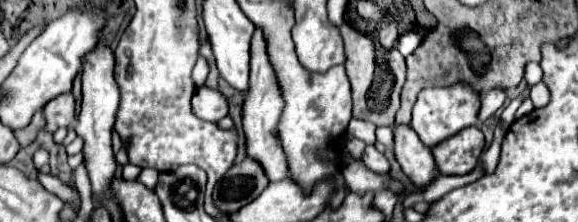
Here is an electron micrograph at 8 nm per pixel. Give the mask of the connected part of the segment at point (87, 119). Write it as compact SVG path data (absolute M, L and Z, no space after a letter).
M97 43L97 47L83 59L83 103L81 103L81 113L79 113L75 131L85 141L83 163L87 165L95 193L105 193L109 189L109 181L115 177L115 167L117 167L115 155L111 149L111 131L113 131L115 113L119 107L119 91L113 79L113 69L115 69L113 51L103 43Z

